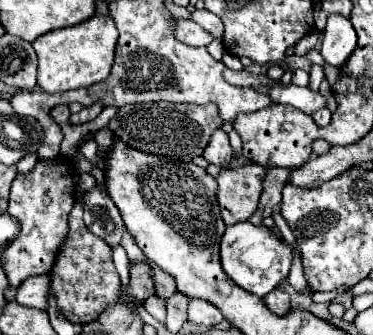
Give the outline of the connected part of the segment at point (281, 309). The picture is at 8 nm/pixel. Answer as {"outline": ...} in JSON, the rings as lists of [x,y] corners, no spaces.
{"outline":[[[275,290],[275,292],[269,292],[263,302],[267,304],[267,308],[279,316],[287,316],[287,312],[291,310],[291,300],[289,300],[289,294],[283,292],[283,290]]]}

